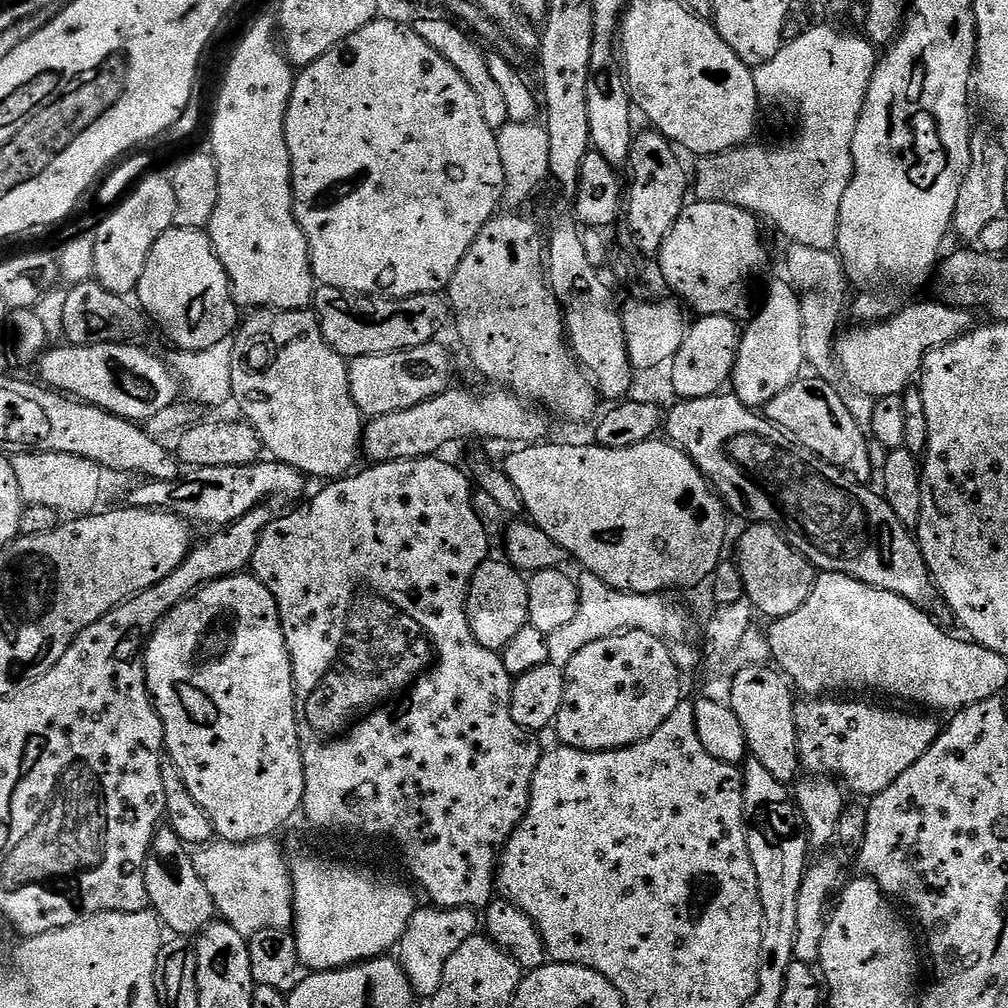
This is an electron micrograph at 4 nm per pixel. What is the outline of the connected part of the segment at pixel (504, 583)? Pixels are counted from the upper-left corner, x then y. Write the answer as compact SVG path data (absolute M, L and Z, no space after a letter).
M495 558L485 560L468 587L470 630L474 630L474 638L478 638L486 650L498 653L503 653L505 646L514 642L516 635L528 625L530 606L529 581L511 563L503 562Z

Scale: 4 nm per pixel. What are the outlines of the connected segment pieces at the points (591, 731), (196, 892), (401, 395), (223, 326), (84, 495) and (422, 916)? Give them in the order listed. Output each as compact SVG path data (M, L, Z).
M633 630L619 632L610 638L598 638L598 642L590 642L590 646L578 650L564 667L562 710L558 710L555 723L561 745L583 752L609 752L650 738L650 734L654 734L654 730L658 730L658 726L662 726L682 702L682 673L673 649L668 646L665 641L654 638L654 634Z
M164 826L152 840L152 849L148 852L148 861L144 867L151 911L159 916L161 925L167 931L168 928L172 931L169 933L180 938L195 937L206 925L213 923L217 915L210 890L206 890L206 882L202 882L192 858L189 845L184 844L172 828Z
M440 342L423 344L405 352L354 356L348 365L350 394L364 418L410 410L435 396L443 396L452 380L452 356Z
M168 228L166 234L154 242L134 296L150 320L152 315L153 322L182 352L206 351L229 339L238 328L238 305L232 298L228 275L212 248L212 239L204 230Z
M61 452L20 454L15 457L16 477L20 479L20 496L25 505L50 506L50 510L69 517L87 516L97 511L100 500L100 465L86 458Z
M417 907L398 945L398 959L402 970L413 992L420 998L438 994L438 986L442 986L442 974L446 970L446 962L450 962L454 950L458 950L458 946L462 946L466 938L477 935L482 924L481 917L470 908L427 907Z

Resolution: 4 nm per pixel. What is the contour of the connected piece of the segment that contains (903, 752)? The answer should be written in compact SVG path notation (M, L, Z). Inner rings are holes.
M804 698L797 703L794 722L800 767L816 778L839 778L865 798L876 796L902 778L930 750L942 731L941 725L936 725L928 714L899 716L888 708L875 708L860 700L836 699L840 698Z

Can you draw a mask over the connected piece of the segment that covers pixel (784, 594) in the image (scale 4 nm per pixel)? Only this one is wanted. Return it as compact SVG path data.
M755 522L747 526L749 528L740 536L738 557L746 599L755 606L761 617L779 618L794 614L794 610L798 610L798 606L802 606L812 593L818 575L817 569L813 568L806 557L797 552L774 526Z

